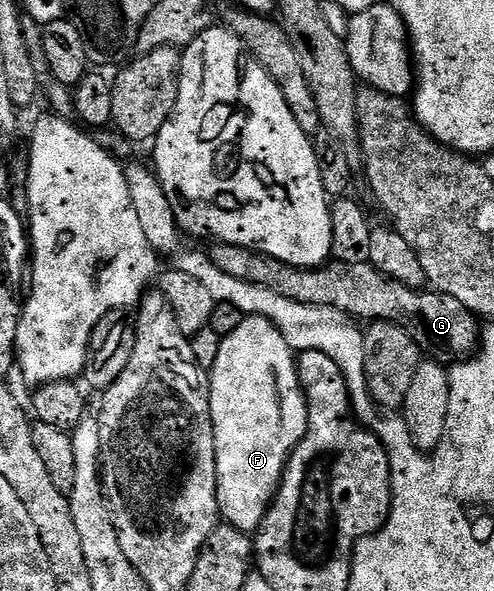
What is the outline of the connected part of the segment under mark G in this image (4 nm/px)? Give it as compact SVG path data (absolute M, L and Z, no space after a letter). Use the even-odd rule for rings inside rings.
M216 244L207 251L214 265L228 276L246 284L260 285L286 300L302 305L325 306L346 313L353 320L364 324L389 322L402 328L420 345L421 351L444 364L465 361L477 353L477 319L454 296L429 292L424 288L413 288L407 282L387 278L371 262L346 264L337 260L329 261L319 268L299 268L267 258L237 246Z

